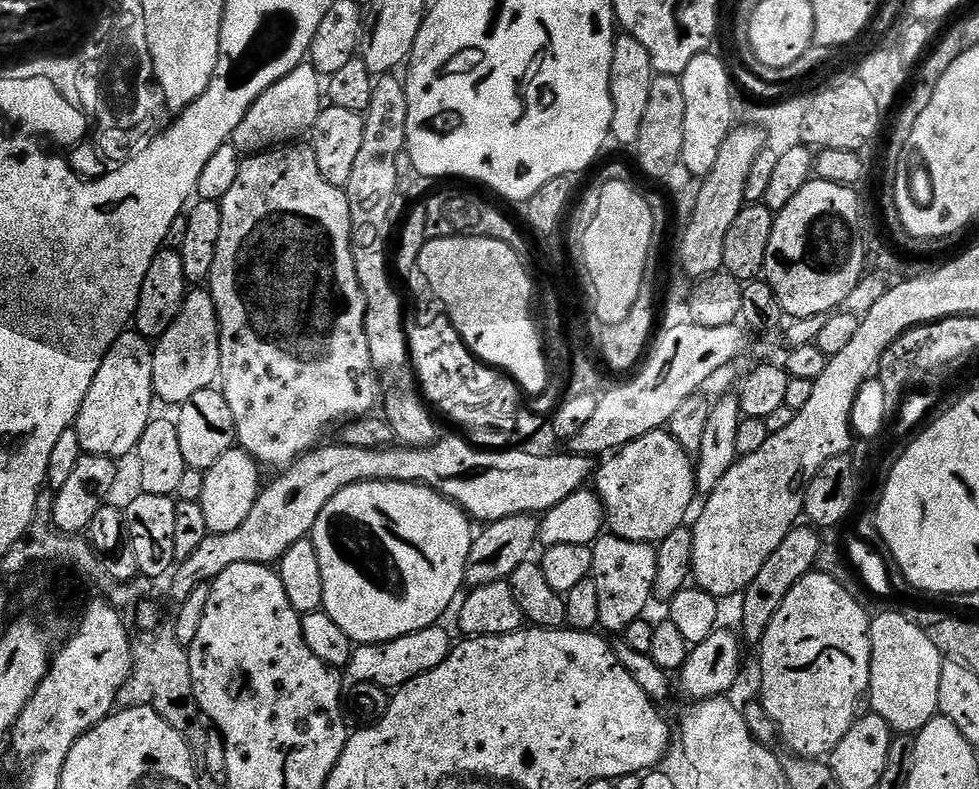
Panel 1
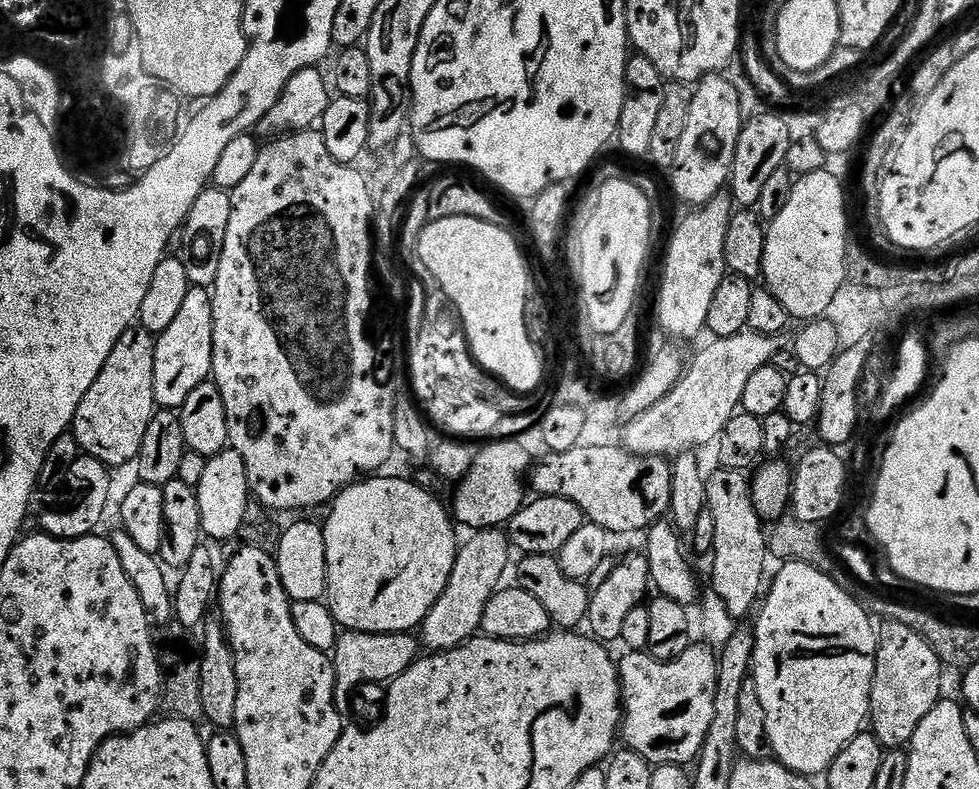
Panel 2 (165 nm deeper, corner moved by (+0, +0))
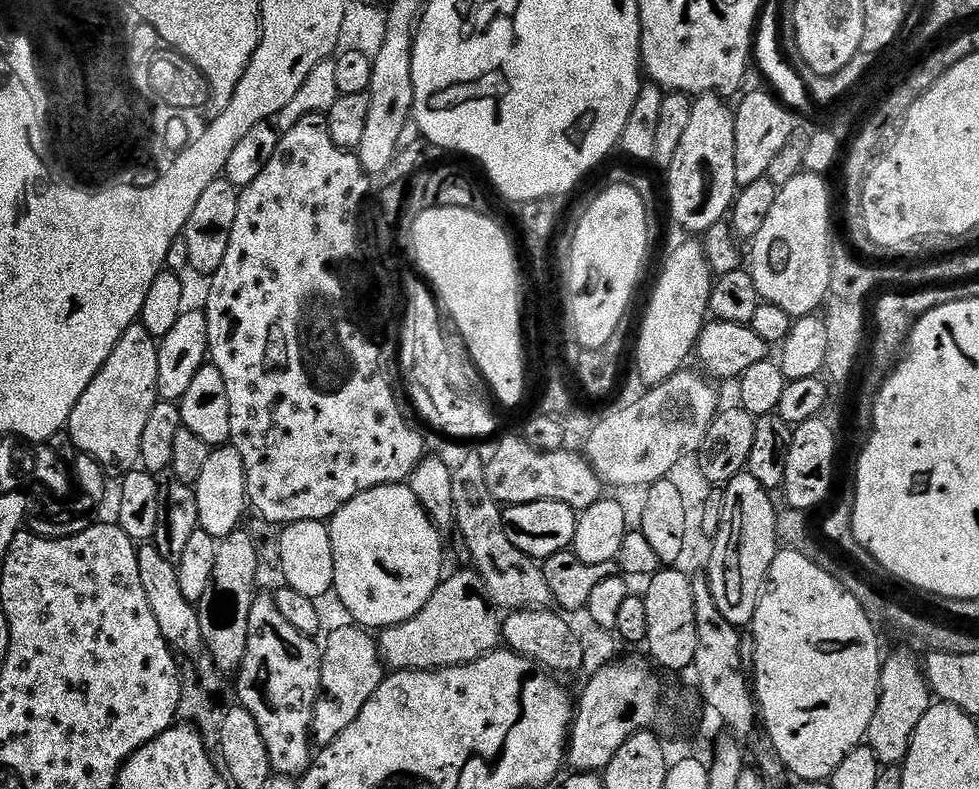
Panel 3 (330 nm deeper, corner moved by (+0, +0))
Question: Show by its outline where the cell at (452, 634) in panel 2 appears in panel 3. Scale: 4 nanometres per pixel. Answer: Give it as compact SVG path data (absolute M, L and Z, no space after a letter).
M475 570L456 572L450 576L441 579L438 590L434 590L430 602L426 602L426 606L422 606L422 610L418 610L414 618L396 624L392 628L385 628L379 633L380 659L389 669L397 672L434 672L438 668L469 664L501 647L502 616L489 600L482 577Z

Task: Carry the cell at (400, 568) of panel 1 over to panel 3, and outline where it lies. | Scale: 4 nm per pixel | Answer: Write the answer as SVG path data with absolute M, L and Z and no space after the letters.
M403 483L358 494L335 512L328 530L333 543L334 596L365 630L392 628L414 618L445 575L441 529L432 525L411 487Z

